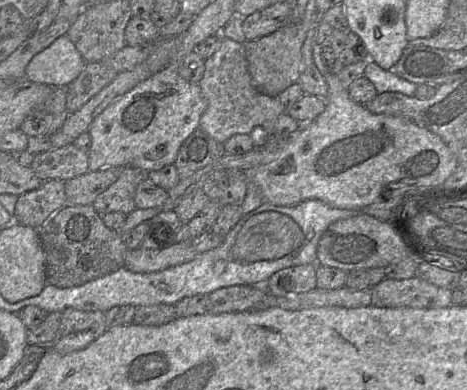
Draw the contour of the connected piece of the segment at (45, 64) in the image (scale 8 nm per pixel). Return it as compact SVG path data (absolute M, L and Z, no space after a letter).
M62 35L31 59L25 78L54 88L66 88L83 71L86 63L70 38Z

